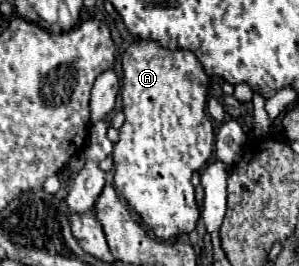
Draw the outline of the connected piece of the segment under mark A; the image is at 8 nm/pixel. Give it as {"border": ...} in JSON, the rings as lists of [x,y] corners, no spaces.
{"border":[[[137,40],[123,54],[123,80],[121,100],[125,122],[119,130],[119,142],[115,142],[113,160],[115,176],[113,184],[127,204],[141,216],[143,224],[161,240],[173,240],[181,234],[191,234],[199,220],[199,208],[195,204],[195,188],[191,176],[203,170],[211,158],[215,133],[211,118],[205,109],[209,76],[205,74],[197,56],[189,50],[167,50],[155,40]]]}

